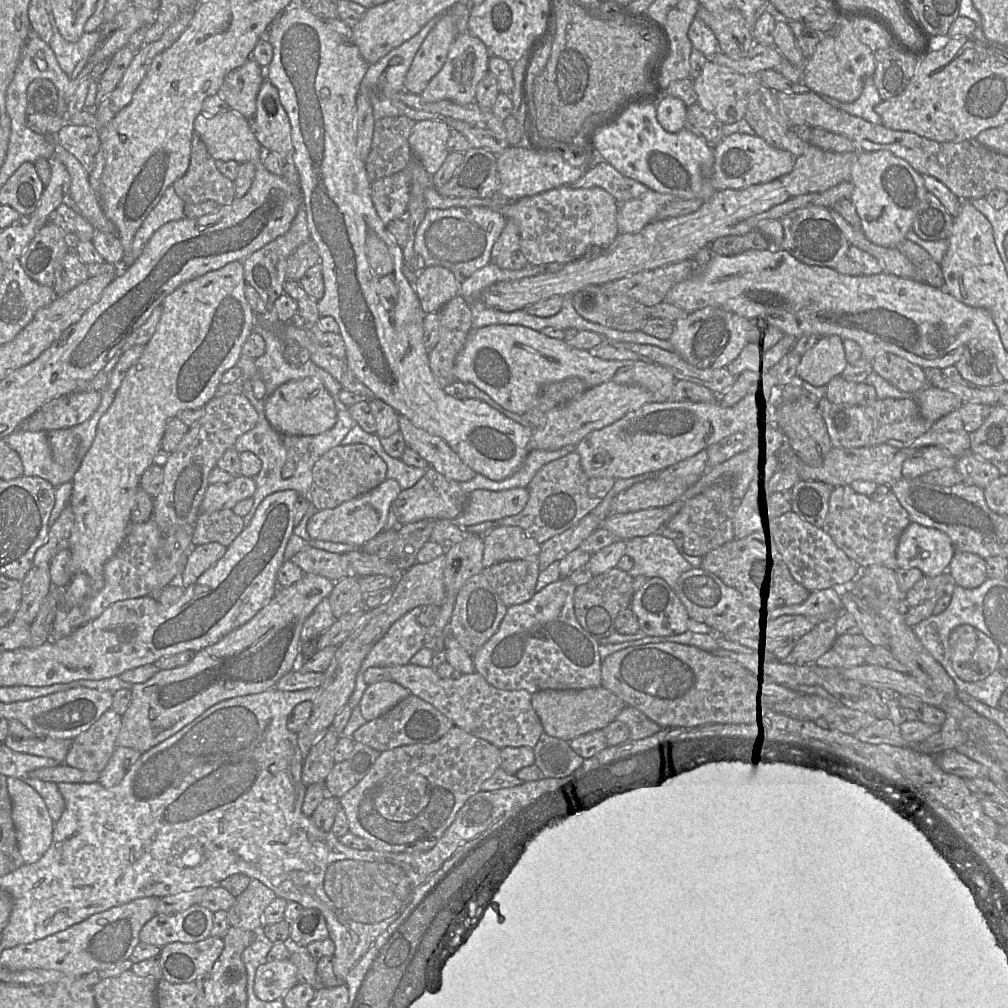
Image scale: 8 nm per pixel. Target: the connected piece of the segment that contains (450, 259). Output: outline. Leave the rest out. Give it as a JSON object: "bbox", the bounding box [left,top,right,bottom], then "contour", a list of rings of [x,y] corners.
{"bbox":[414,206,506,284],"contour":[[[481,206],[451,207],[444,210],[427,208],[426,214],[416,231],[414,250],[423,258],[425,267],[444,267],[450,270],[457,282],[461,284],[475,271],[491,262],[492,248],[501,235],[506,221],[505,217],[500,213]]]}

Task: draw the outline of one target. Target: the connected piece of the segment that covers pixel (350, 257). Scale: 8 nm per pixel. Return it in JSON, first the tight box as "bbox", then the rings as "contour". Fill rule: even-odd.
{"bbox":[265,6,534,481],"contour":[[[288,6],[272,22],[265,36],[273,47],[273,58],[265,69],[266,79],[277,88],[280,102],[289,118],[293,159],[300,178],[308,230],[320,254],[325,292],[318,301],[319,315],[335,319],[345,343],[346,362],[373,396],[386,402],[416,427],[442,438],[477,474],[494,481],[509,477],[530,452],[529,441],[534,429],[507,418],[482,400],[469,397],[459,400],[444,392],[430,369],[429,353],[423,343],[426,314],[414,286],[403,274],[402,247],[391,237],[374,208],[371,181],[365,163],[358,156],[356,145],[356,97],[369,64],[354,43],[344,42],[309,9]],[[371,233],[377,234],[386,245],[393,260],[393,273],[389,276],[392,276],[397,288],[394,303],[380,295],[381,277],[373,274],[367,260],[366,240]]]}

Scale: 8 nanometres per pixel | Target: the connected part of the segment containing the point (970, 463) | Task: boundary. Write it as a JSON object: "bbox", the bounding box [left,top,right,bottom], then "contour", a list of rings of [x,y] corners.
{"bbox":[955,451,1001,489],"contour":[[[970,451],[957,457],[955,468],[961,474],[963,483],[981,489],[1001,475],[997,467]]]}

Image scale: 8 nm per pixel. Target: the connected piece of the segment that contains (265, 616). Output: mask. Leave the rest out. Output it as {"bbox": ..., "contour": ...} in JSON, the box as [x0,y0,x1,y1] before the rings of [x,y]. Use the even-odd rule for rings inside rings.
{"bbox":[116,573,334,753],"contour":[[[304,573],[302,579],[288,587],[278,588],[273,598],[250,620],[234,629],[215,644],[195,653],[187,664],[159,670],[143,683],[132,684],[131,702],[121,715],[121,730],[116,740],[117,746],[133,748],[141,753],[156,746],[176,734],[211,706],[230,698],[256,694],[275,688],[276,683],[294,670],[300,660],[300,639],[304,622],[315,607],[334,588],[334,582],[323,576]]]}

